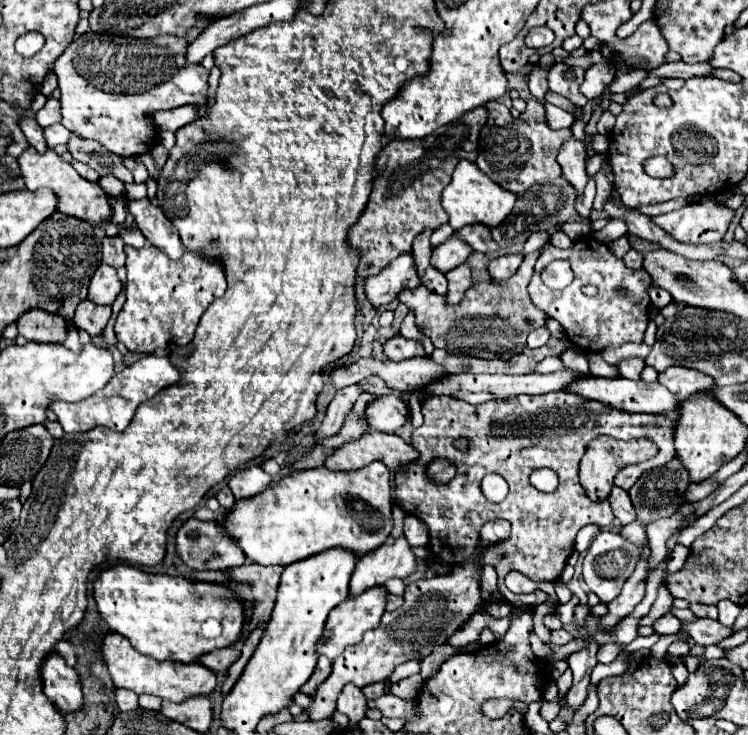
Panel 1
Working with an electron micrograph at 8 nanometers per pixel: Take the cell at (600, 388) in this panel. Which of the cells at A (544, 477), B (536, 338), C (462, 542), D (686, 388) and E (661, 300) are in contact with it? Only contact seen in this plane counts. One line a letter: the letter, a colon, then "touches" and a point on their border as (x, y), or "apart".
A: apart
B: apart
C: touches (601, 401)
D: touches (670, 390)
E: apart

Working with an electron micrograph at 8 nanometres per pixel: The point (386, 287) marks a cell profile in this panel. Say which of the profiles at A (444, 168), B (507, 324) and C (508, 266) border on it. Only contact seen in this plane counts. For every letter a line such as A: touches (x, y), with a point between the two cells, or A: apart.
A: touches (388, 264)
B: touches (408, 290)
C: apart

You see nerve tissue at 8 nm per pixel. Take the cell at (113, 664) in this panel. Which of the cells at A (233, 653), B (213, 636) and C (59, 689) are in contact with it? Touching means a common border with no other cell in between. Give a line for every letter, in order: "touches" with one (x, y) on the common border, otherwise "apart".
A: touches (206, 666)
B: touches (150, 655)
C: apart

